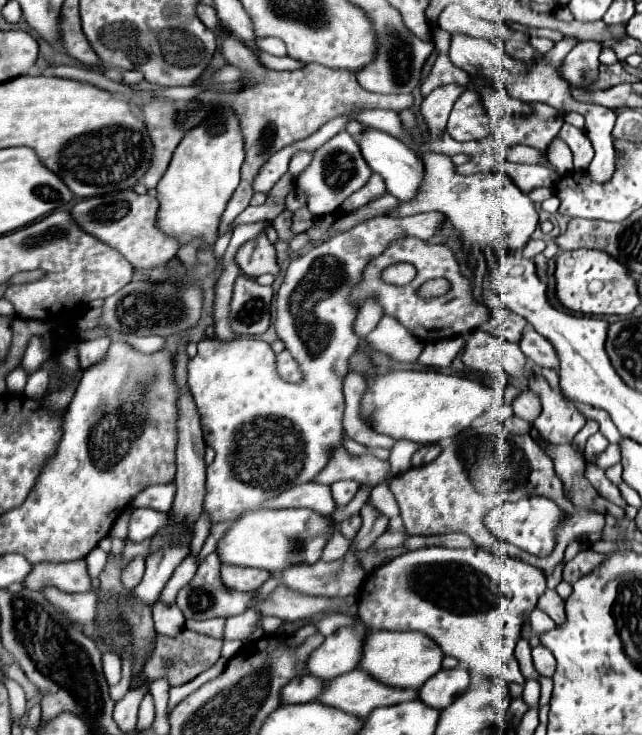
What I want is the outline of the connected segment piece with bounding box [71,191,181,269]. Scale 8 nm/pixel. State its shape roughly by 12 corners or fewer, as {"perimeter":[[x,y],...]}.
{"perimeter":[[135,191],[71,207],[87,233],[133,267],[181,247],[157,227],[159,201]]}

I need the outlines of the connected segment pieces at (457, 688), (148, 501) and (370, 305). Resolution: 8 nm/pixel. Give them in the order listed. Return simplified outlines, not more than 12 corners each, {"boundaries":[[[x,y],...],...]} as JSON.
{"boundaries":[[[463,667],[441,669],[421,689],[419,699],[445,709],[471,683]],[[173,483],[147,487],[131,507],[145,507],[167,513],[175,497]],[[367,299],[355,319],[361,337],[375,329],[383,310],[376,299]]]}

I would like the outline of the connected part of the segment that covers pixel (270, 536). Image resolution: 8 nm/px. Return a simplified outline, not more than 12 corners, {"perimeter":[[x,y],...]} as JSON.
{"perimeter":[[311,509],[243,513],[223,563],[279,573],[317,563],[337,531]]}

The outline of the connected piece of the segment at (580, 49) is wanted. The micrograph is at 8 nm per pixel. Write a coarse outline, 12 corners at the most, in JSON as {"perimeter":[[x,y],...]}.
{"perimeter":[[579,41],[559,73],[573,89],[599,79],[597,41]]}

